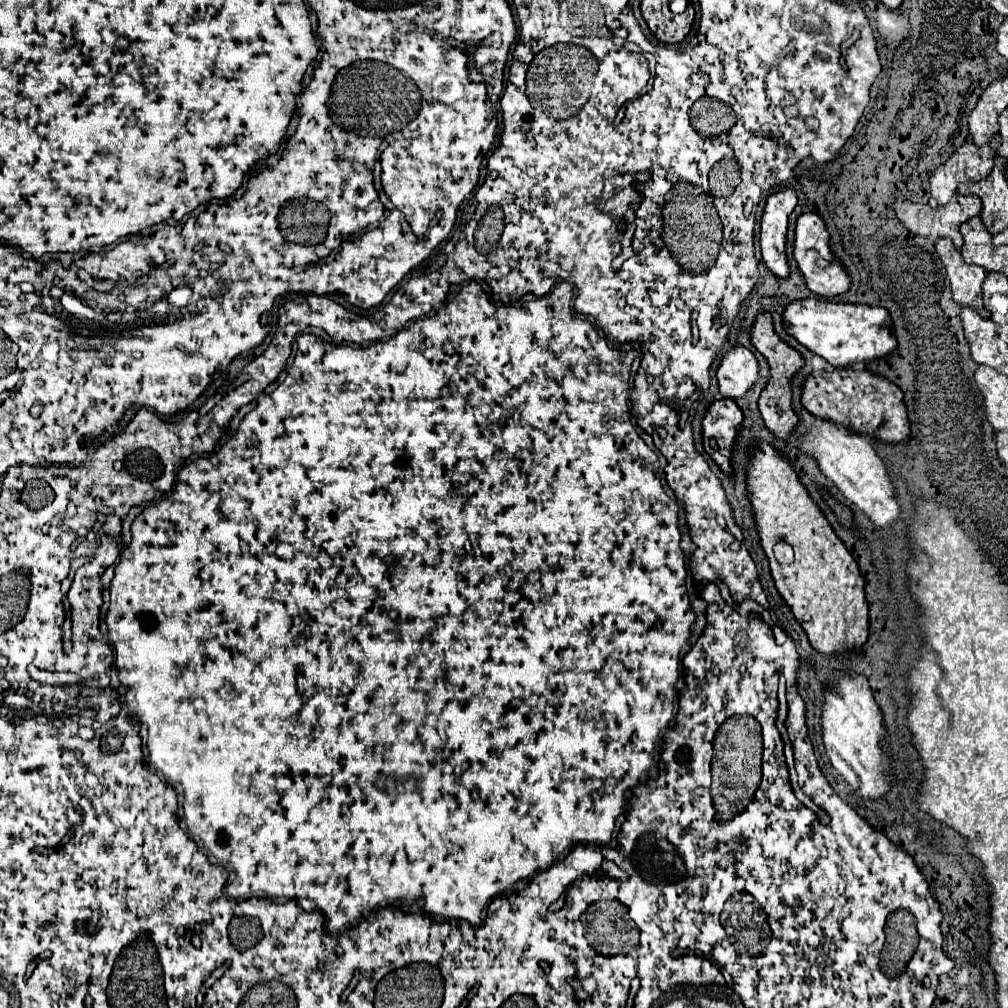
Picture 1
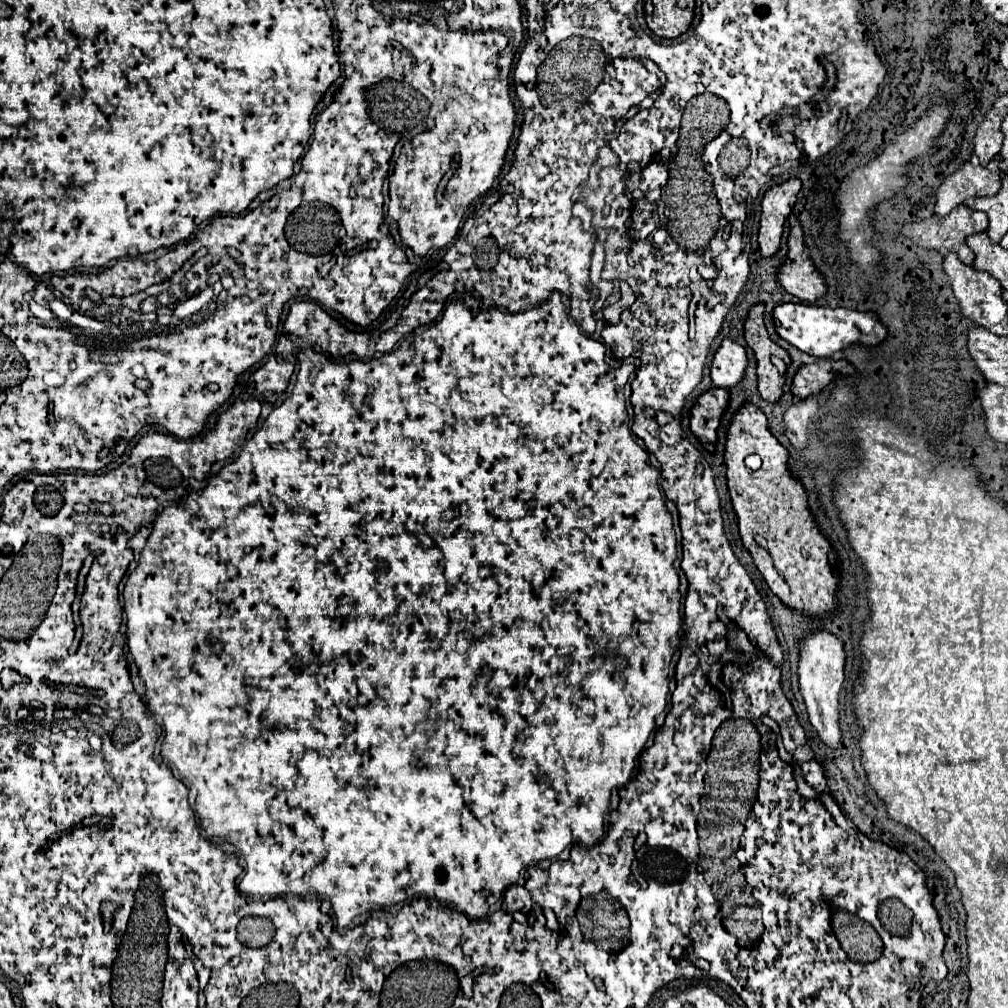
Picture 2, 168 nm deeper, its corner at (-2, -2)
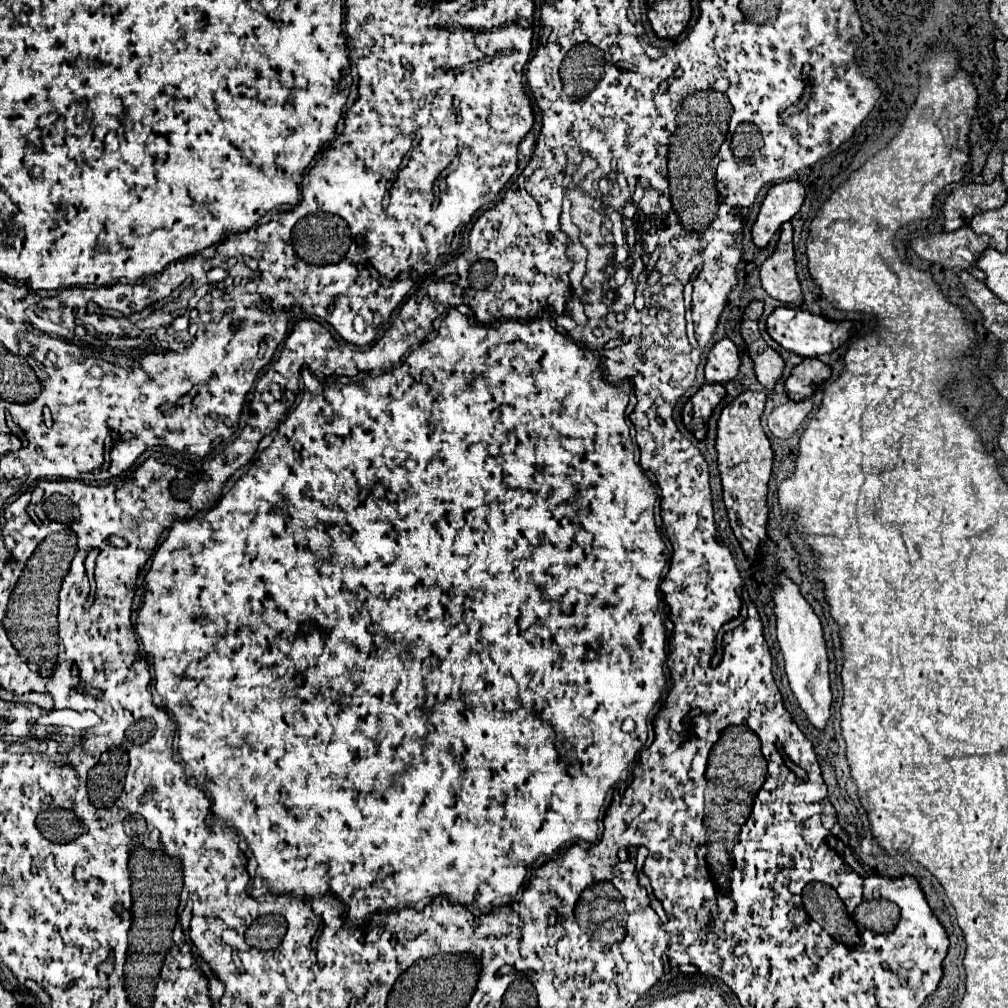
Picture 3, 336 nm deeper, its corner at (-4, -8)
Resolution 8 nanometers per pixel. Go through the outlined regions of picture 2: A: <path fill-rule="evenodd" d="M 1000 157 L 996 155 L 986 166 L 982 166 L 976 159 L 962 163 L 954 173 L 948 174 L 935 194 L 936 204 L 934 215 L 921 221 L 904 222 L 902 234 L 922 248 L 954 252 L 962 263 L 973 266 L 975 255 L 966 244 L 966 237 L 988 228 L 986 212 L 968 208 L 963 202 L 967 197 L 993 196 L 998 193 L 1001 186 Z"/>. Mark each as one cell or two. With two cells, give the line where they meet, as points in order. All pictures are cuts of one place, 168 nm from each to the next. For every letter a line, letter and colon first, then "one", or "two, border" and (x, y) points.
A: two, border (962, 204), (958, 204), (943, 216), (934, 214)

